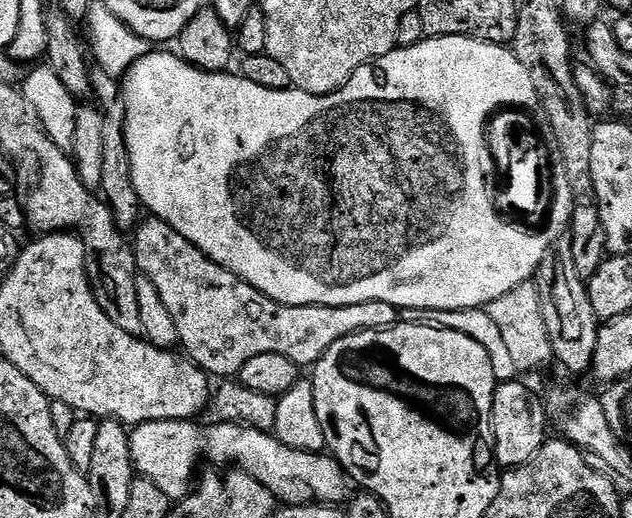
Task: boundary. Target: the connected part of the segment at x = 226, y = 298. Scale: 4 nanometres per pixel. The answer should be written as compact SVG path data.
M154 217L144 218L135 228L133 246L140 276L153 281L177 324L179 347L190 362L211 377L238 376L245 363L260 353L281 353L281 357L289 357L289 361L307 369L318 363L341 337L358 331L380 331L400 322L400 308L385 301L340 307L281 305L217 265L217 261L205 257L177 229Z

